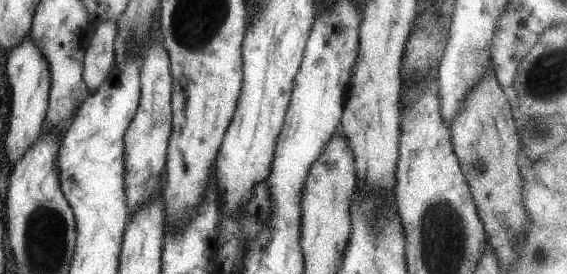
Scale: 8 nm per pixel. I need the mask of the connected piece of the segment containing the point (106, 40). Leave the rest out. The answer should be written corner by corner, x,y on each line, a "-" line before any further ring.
96,21
96,29
89,31
82,79
90,93
95,92
108,79
114,67
113,38
116,32
115,21

